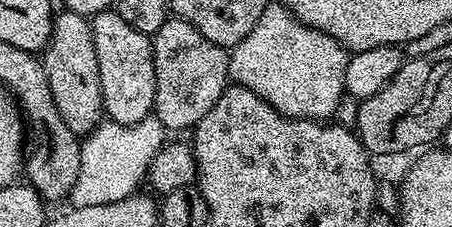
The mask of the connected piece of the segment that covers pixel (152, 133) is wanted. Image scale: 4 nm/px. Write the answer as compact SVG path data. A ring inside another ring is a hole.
M152 113L146 118L133 123L132 125L120 125L103 121L89 132L81 140L80 149L80 173L76 177L76 185L70 190L69 202L75 207L87 207L88 205L110 205L112 201L122 201L124 197L135 194L138 187L143 186L144 180L149 176L152 157L162 148L163 143L167 142L168 132L166 126Z

